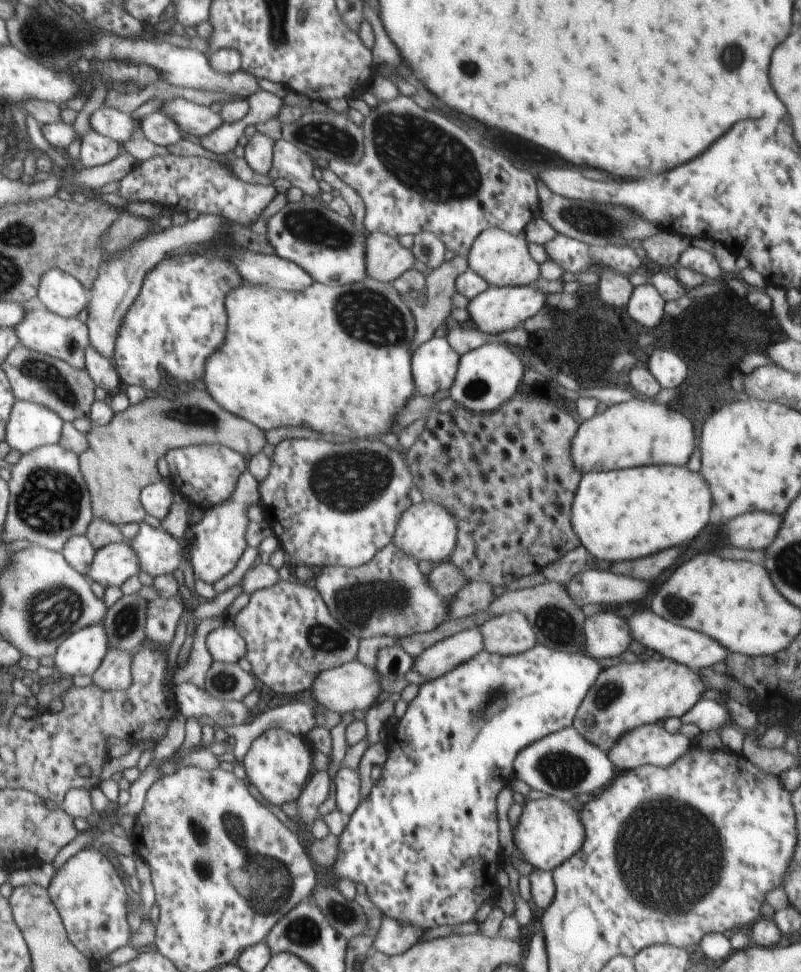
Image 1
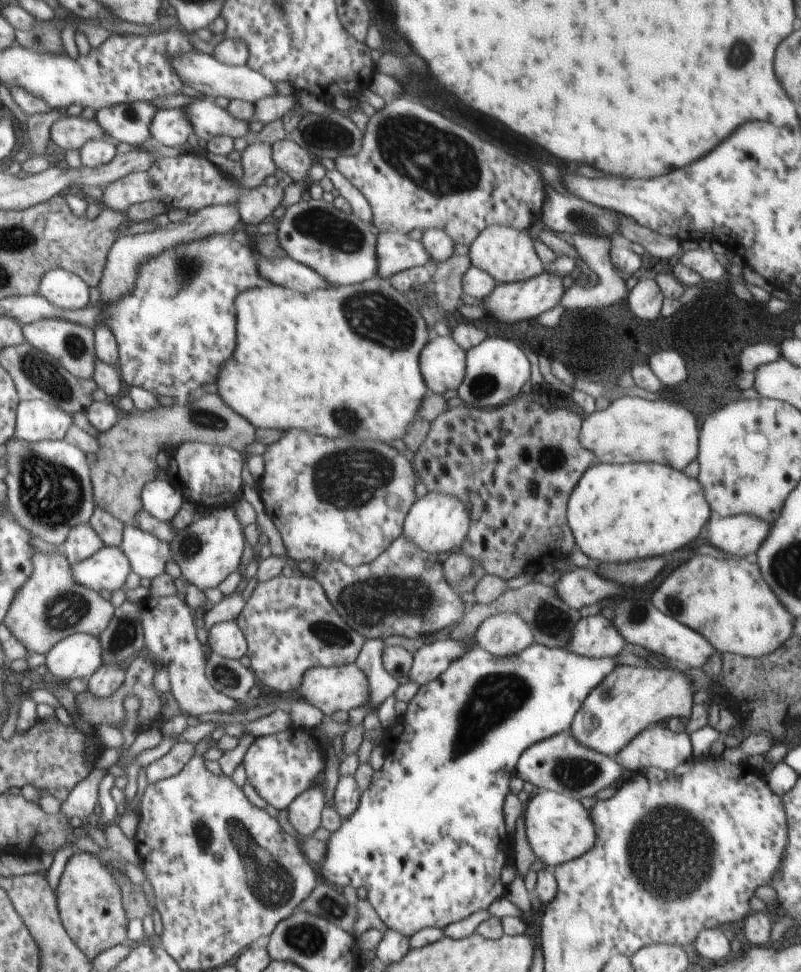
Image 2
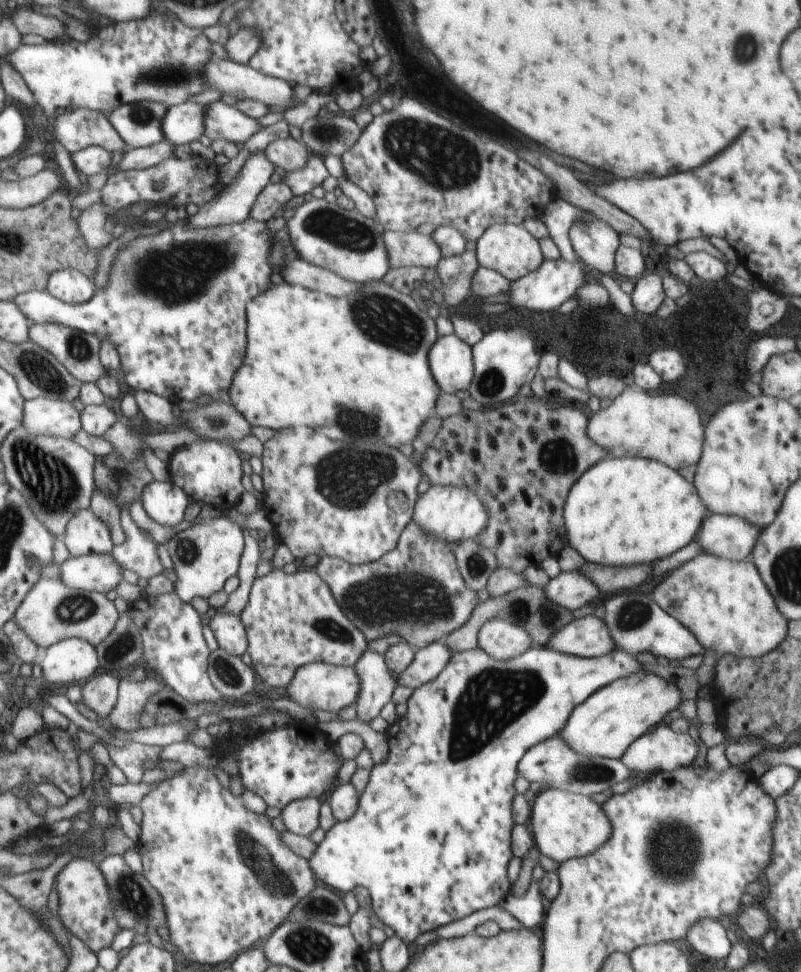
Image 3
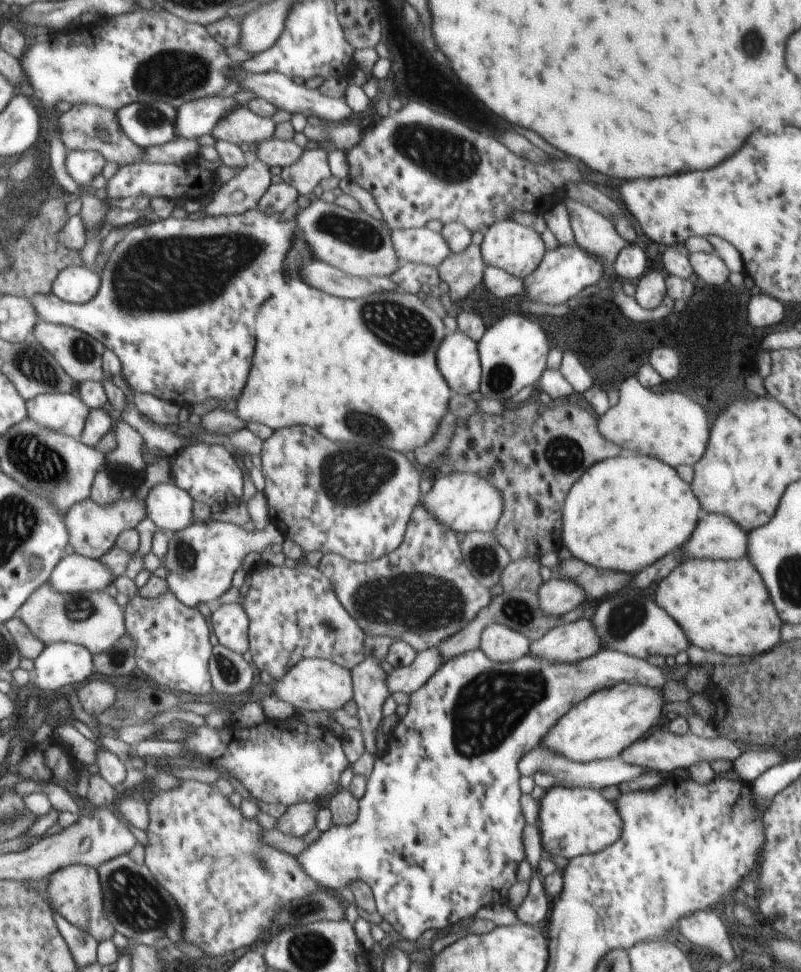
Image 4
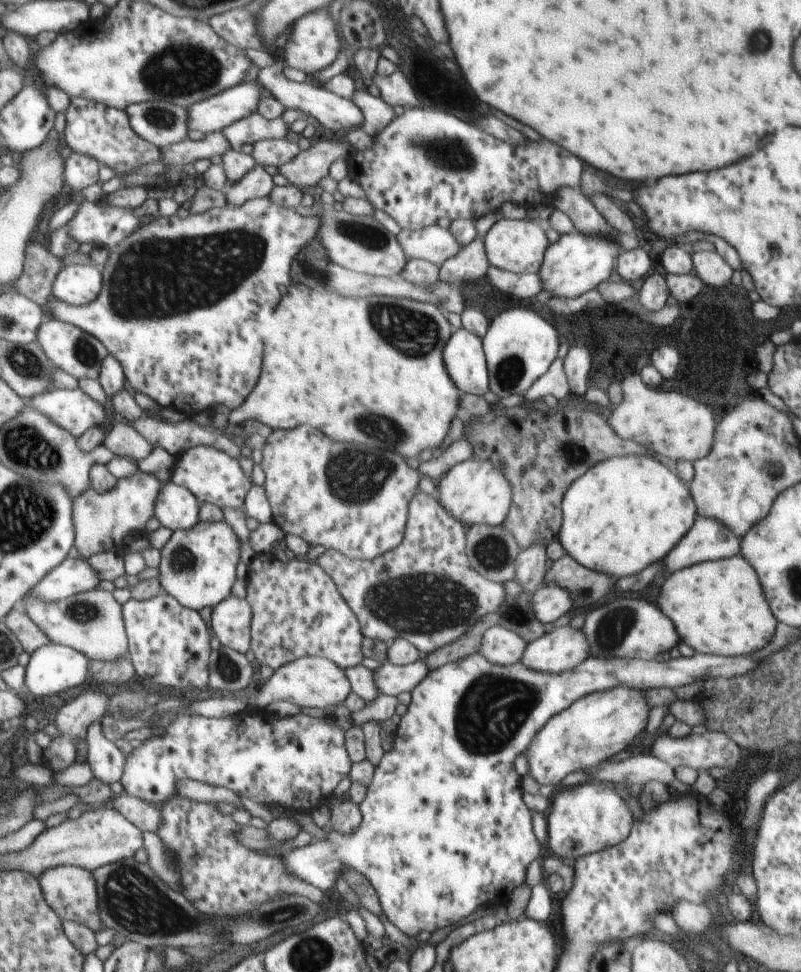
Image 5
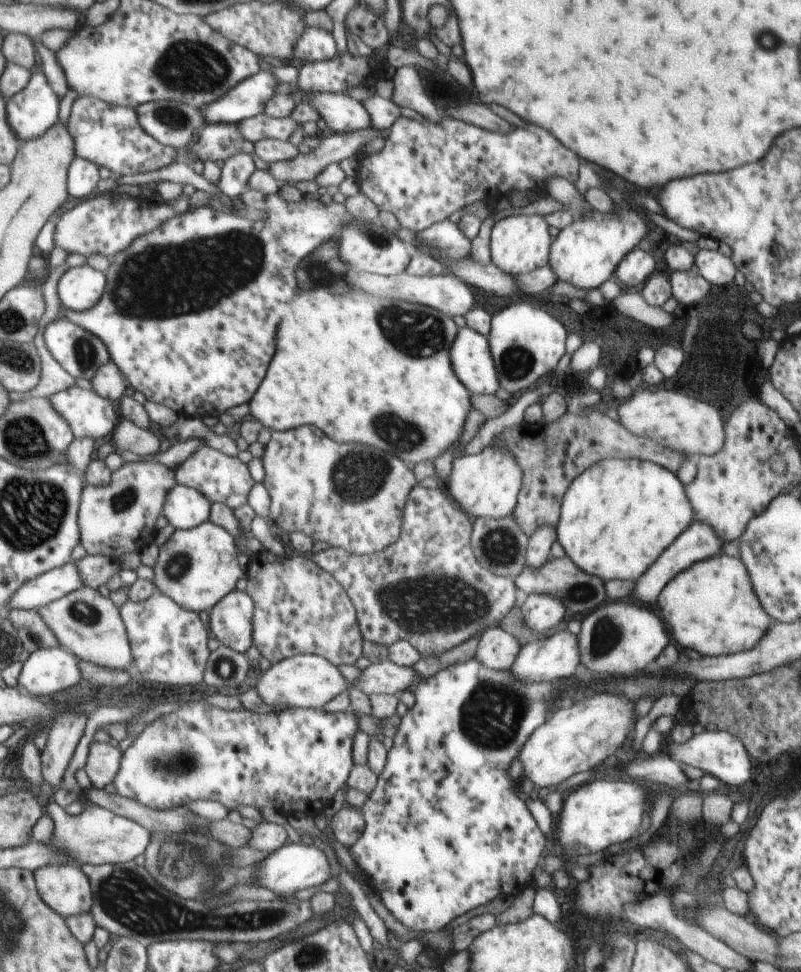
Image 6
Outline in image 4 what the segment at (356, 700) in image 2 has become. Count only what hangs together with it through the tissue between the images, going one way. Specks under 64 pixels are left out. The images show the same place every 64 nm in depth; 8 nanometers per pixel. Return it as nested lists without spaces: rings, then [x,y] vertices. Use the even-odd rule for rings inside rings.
[[[322,658],[300,660],[279,679],[272,680],[271,685],[271,696],[288,702],[297,709],[309,711],[337,711],[353,698],[350,670]]]

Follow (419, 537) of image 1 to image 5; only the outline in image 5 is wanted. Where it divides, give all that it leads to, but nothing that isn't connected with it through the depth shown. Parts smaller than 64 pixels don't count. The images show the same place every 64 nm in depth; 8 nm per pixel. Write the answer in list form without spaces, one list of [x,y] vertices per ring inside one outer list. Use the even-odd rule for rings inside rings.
[[[467,459],[452,468],[436,481],[436,498],[438,502],[468,528],[476,524],[500,526],[508,516],[512,504],[512,484],[502,469],[494,468],[493,461]]]

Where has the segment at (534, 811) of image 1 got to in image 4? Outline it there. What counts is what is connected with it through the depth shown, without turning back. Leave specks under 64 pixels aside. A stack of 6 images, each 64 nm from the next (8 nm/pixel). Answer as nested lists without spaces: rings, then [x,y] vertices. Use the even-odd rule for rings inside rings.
[[[555,784],[548,792],[538,794],[540,812],[538,826],[542,847],[553,858],[566,859],[601,852],[615,844],[622,835],[623,821],[615,802],[602,796],[600,789],[569,788]]]

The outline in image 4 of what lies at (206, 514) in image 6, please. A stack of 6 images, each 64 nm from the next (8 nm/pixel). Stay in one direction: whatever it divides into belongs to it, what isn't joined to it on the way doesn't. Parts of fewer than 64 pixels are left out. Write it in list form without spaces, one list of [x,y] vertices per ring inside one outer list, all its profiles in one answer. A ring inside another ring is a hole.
[[[170,480],[148,494],[148,518],[162,531],[174,534],[193,524],[194,498]]]

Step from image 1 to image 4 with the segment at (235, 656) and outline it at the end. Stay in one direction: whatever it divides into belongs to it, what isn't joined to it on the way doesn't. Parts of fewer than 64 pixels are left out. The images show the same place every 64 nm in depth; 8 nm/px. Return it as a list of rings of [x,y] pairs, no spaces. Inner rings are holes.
[[[222,604],[212,614],[212,628],[225,648],[240,655],[249,650],[249,619],[242,604]]]

